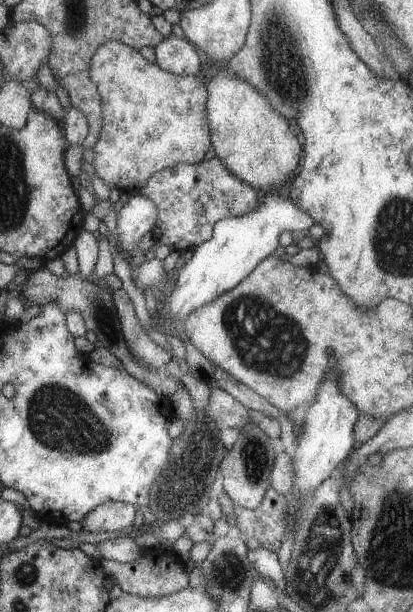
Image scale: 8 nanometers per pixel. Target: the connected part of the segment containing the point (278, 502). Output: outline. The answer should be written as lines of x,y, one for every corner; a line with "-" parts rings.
271,486
255,509
235,510
235,532
244,539
254,537
262,548
276,551
285,531
286,495
277,493

